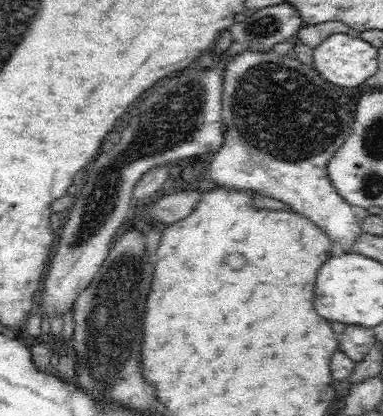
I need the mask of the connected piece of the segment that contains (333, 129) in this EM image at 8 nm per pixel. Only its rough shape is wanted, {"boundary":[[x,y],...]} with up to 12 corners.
{"boundary":[[312,65],[223,69],[218,186],[285,202],[352,250],[326,169],[353,98]]}

